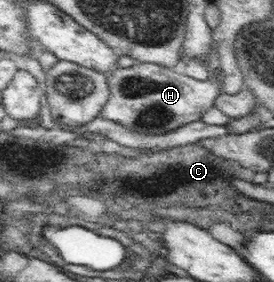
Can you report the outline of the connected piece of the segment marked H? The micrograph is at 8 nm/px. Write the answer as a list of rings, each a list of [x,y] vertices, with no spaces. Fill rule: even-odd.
[[[136,63],[133,67],[116,69],[107,76],[106,82],[108,100],[100,116],[142,134],[160,134],[200,120],[201,115],[212,107],[212,100],[222,92],[222,74],[218,70],[202,81],[186,77],[182,70],[152,63]]]

